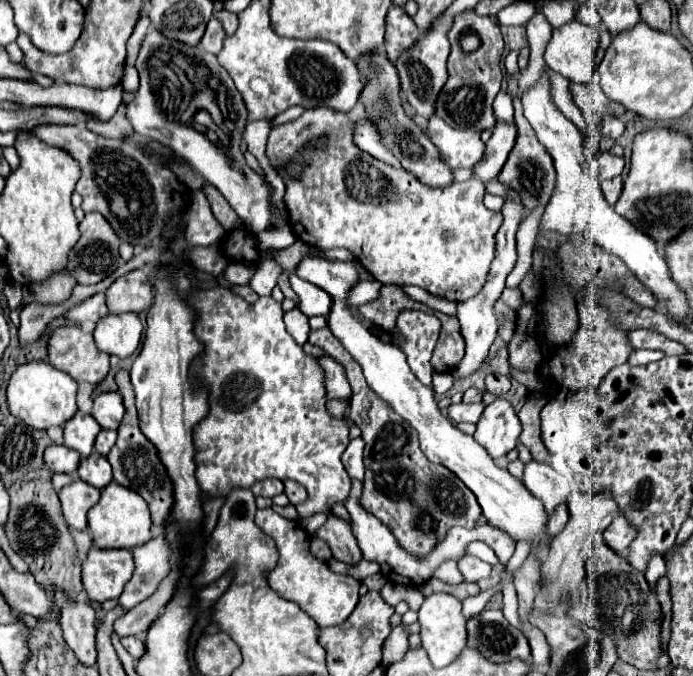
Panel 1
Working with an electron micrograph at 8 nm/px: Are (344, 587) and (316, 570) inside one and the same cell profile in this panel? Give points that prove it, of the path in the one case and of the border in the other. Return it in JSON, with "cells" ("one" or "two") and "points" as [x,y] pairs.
{"cells":"one","points":[[328,595]]}

